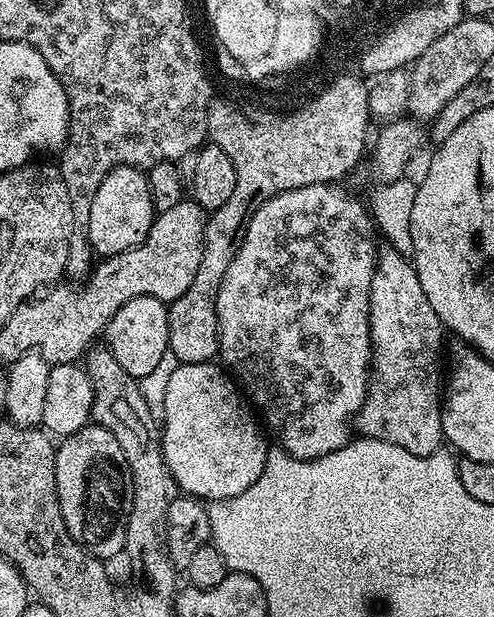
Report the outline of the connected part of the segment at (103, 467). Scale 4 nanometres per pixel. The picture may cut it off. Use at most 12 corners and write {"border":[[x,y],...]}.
{"border":[[88,424],[60,439],[63,524],[102,560],[124,551],[133,483]]}

